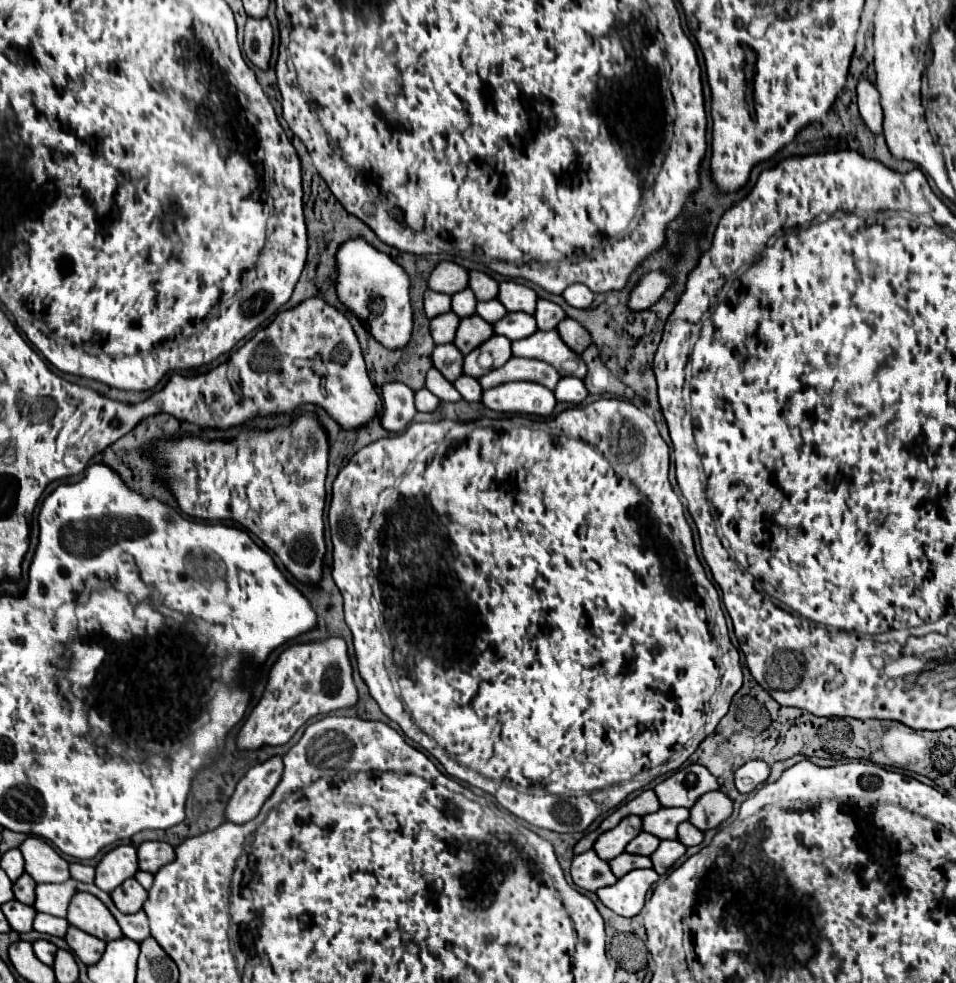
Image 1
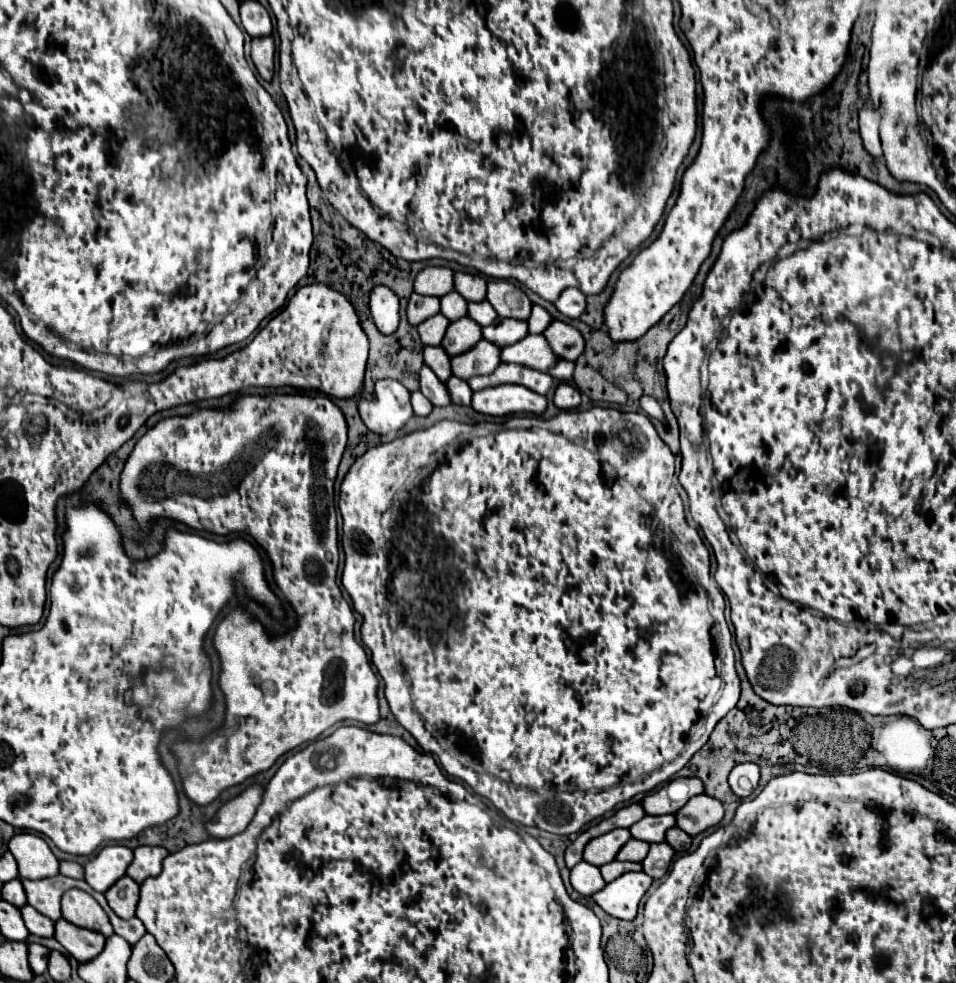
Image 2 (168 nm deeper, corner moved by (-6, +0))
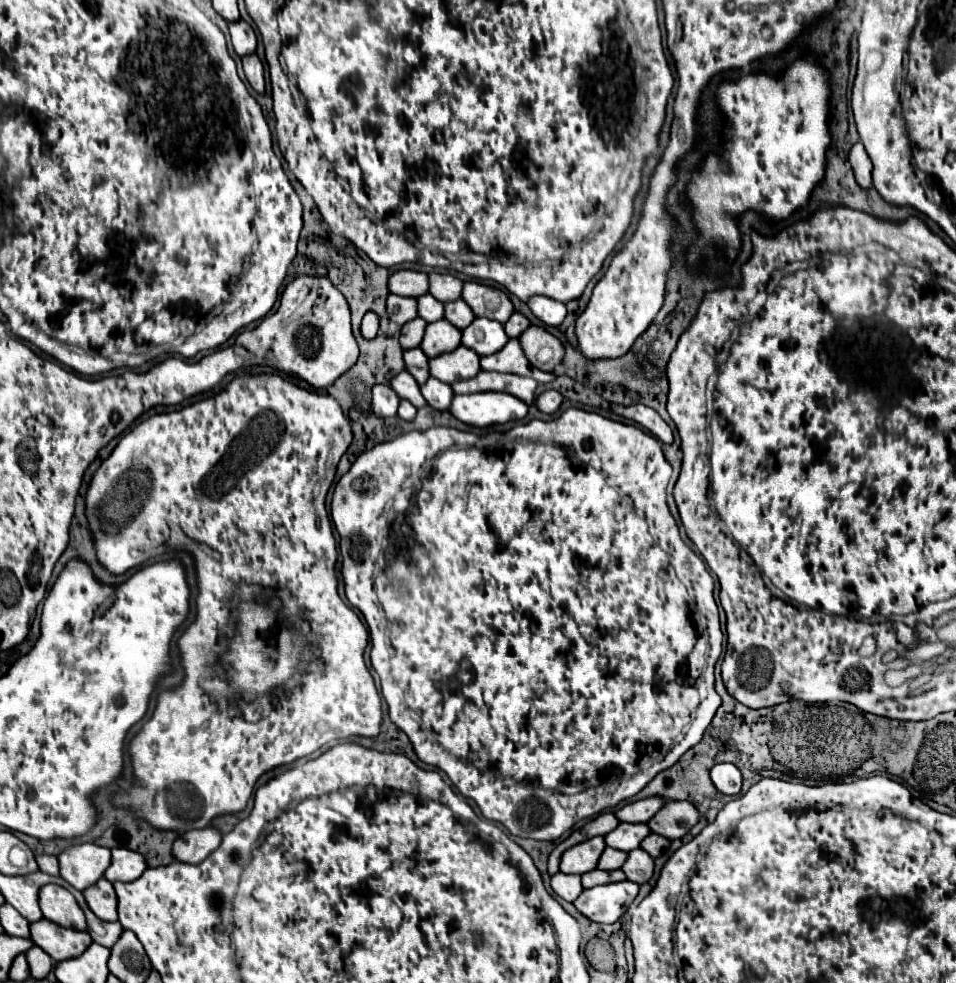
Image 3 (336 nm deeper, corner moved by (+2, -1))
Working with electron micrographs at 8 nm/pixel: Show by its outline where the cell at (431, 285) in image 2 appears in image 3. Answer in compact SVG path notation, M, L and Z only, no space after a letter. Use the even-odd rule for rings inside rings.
M397 270L389 276L389 292L409 298L419 298L427 292L427 274L415 270Z

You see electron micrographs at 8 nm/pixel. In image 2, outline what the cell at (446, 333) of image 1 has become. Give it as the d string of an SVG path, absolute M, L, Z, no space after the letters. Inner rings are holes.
M439 313L439 315L433 315L427 321L423 321L417 329L419 329L419 335L425 345L441 345L449 325L451 325L451 321L443 319L443 315Z

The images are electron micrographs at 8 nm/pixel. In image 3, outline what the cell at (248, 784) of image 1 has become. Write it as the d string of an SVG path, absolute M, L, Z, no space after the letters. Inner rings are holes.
M215 828L189 830L181 834L171 848L171 854L177 862L199 864L203 862L217 846L221 844L221 834Z

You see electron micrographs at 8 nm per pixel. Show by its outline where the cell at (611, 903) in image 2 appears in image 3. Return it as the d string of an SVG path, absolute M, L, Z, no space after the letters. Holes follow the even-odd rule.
M629 880L607 884L607 886L595 886L583 890L581 896L573 902L573 906L591 922L613 924L625 914L629 904L635 900L637 892L639 886Z

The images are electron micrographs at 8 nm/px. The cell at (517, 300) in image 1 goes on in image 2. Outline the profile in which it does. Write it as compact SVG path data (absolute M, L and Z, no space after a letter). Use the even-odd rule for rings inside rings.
M489 281L487 301L495 307L499 317L511 317L511 319L525 321L531 315L529 297L517 285L507 283L507 281Z

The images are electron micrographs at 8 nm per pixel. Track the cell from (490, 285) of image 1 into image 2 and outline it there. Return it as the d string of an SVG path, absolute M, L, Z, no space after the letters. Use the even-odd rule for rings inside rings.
M455 273L455 291L469 301L483 301L487 297L487 279L471 273Z

